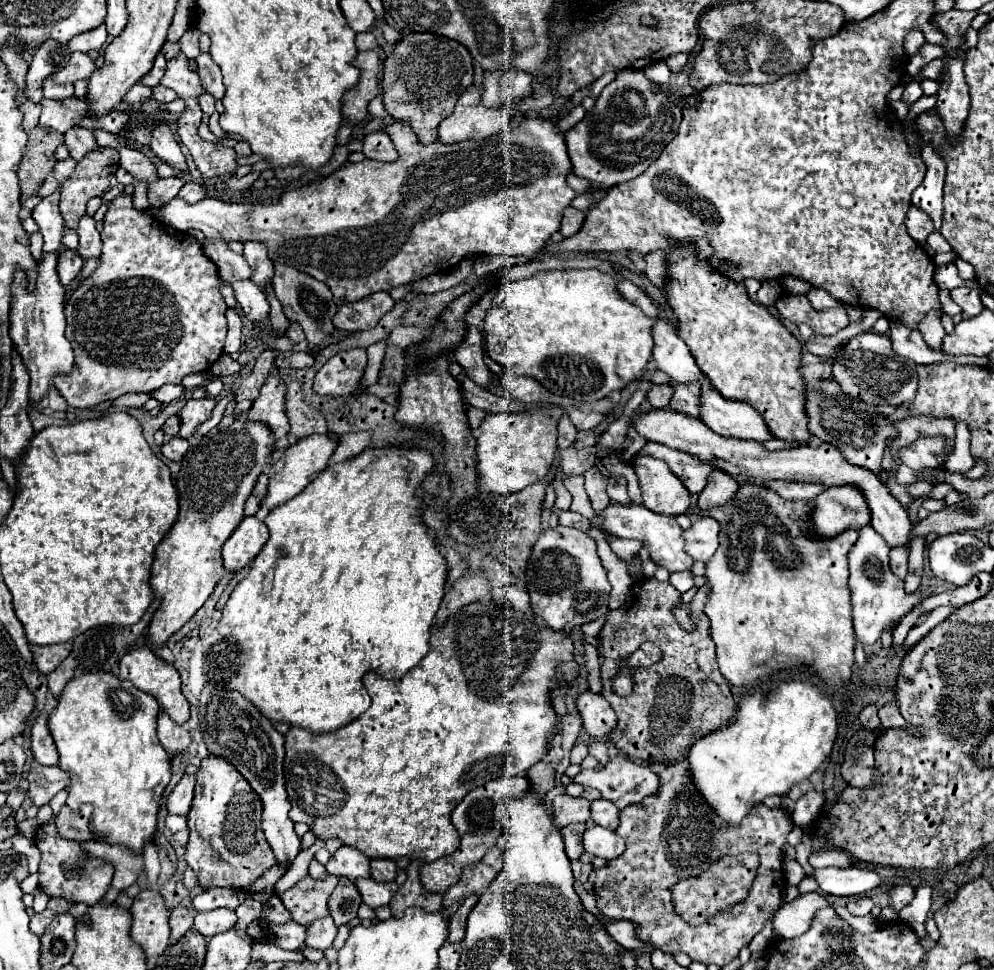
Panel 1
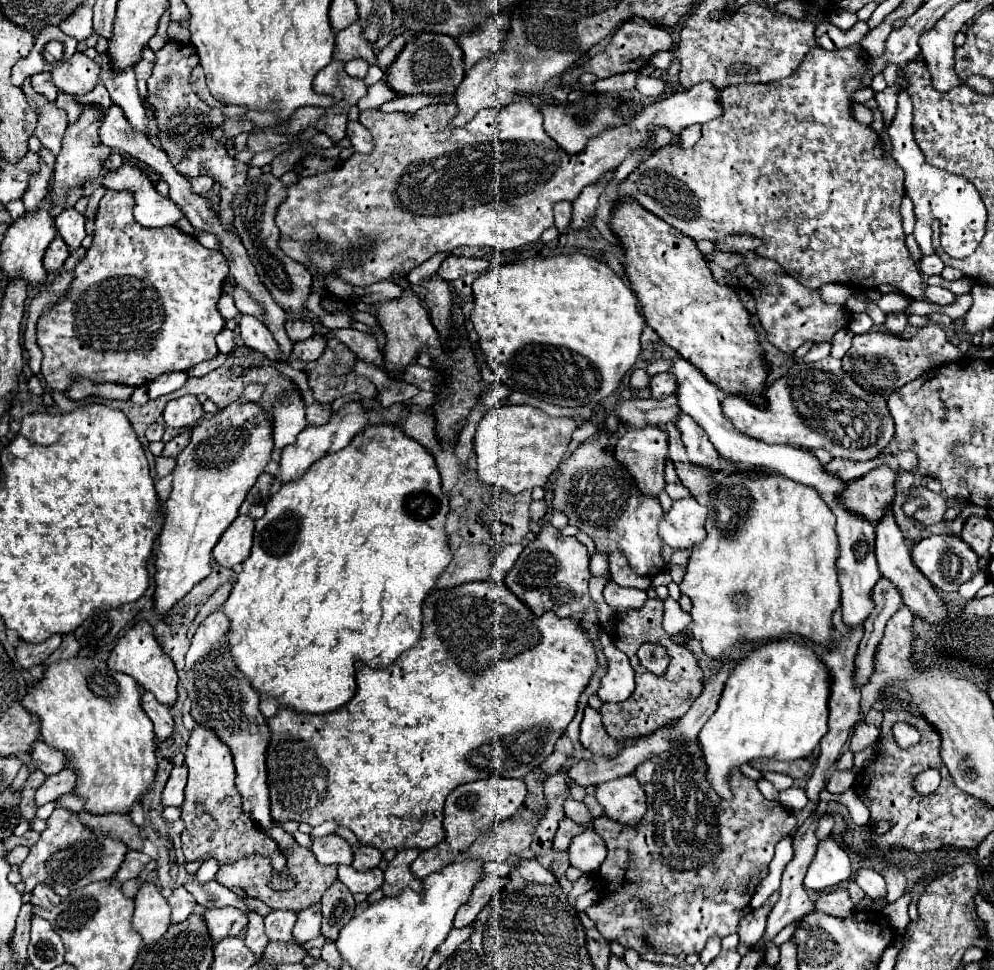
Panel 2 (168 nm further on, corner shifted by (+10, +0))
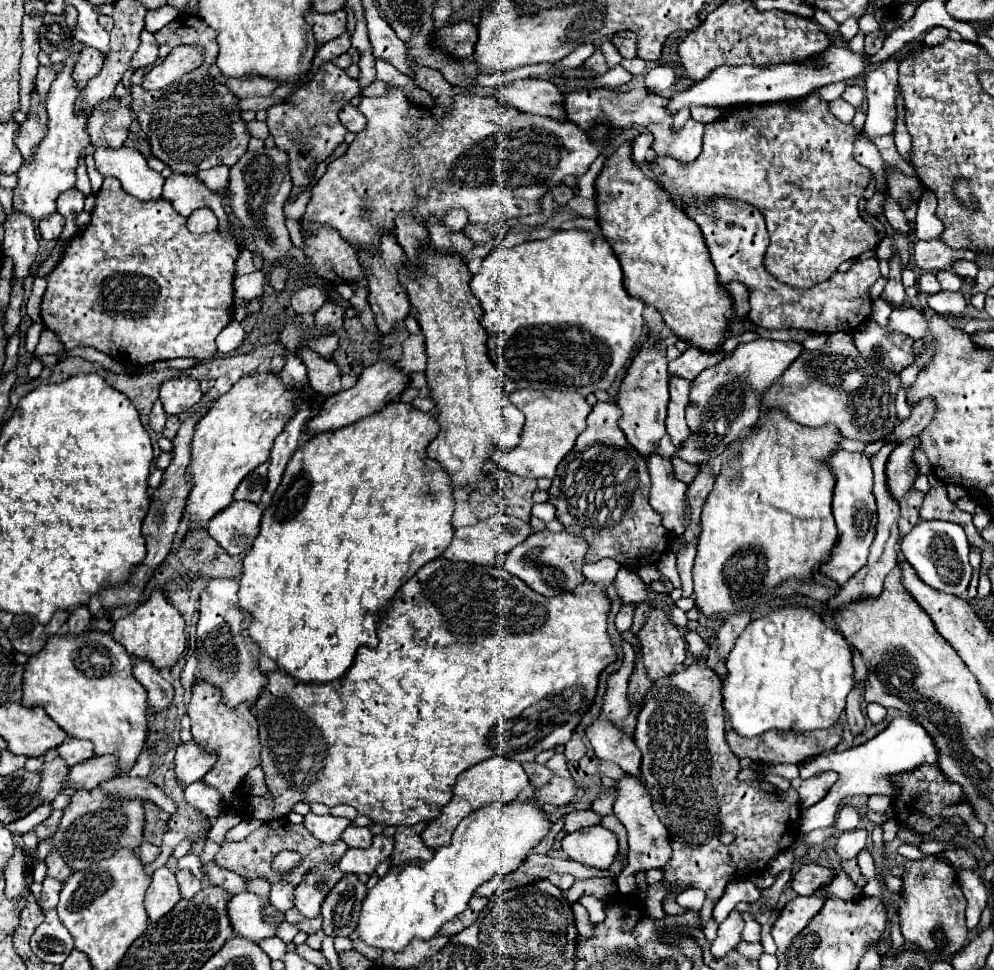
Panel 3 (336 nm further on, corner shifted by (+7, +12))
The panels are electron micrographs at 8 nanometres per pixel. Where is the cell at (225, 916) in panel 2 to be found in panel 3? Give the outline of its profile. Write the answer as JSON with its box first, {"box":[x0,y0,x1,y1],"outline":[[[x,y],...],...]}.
{"box":[227,891,285,941],"outline":[[[251,891],[235,895],[229,901],[227,911],[235,933],[251,941],[275,937],[277,925],[285,921],[285,915],[281,911],[277,911],[267,899],[261,899]]]}

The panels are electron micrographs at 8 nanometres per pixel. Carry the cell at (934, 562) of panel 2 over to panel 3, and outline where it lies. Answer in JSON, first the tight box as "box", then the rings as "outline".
{"box":[899,521,973,597],"outline":[[[919,521],[899,541],[899,551],[905,555],[905,561],[915,569],[917,577],[931,589],[957,597],[967,591],[973,569],[969,565],[969,541],[961,525],[949,521]]]}

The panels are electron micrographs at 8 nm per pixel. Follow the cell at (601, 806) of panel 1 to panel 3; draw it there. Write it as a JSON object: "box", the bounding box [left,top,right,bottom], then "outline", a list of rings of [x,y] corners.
{"box":[533,777,577,805],"outline":[[[551,777],[551,781],[539,789],[535,789],[533,797],[537,799],[537,803],[545,805],[565,805],[573,799],[577,787],[573,783],[573,779],[561,779],[561,777]]]}

